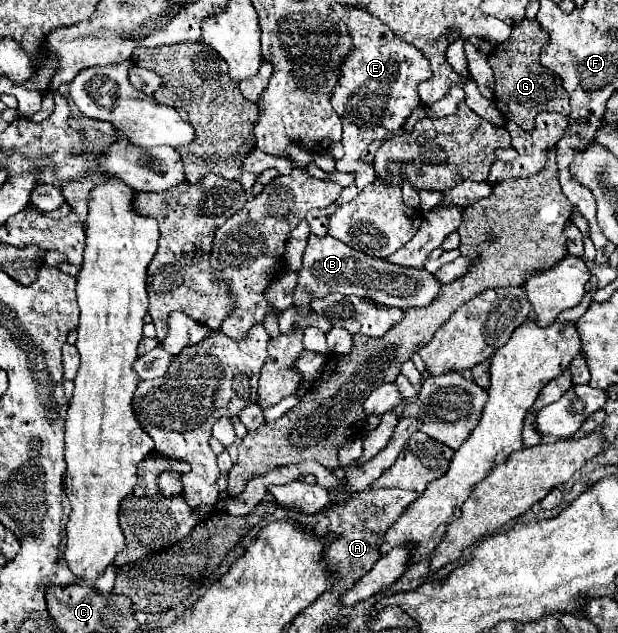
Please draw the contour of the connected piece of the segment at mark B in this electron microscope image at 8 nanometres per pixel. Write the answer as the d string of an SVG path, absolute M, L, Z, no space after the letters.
M310 235L308 245L304 249L302 267L296 273L298 281L292 293L292 303L298 309L300 315L312 313L312 299L322 299L328 293L342 293L342 295L358 295L364 299L370 299L374 303L382 303L388 307L398 309L410 309L410 307L428 307L440 293L442 283L428 273L426 269L416 267L400 267L386 263L386 259L376 259L372 255L364 255L360 251L352 251L352 247L340 243L338 239L324 235Z

